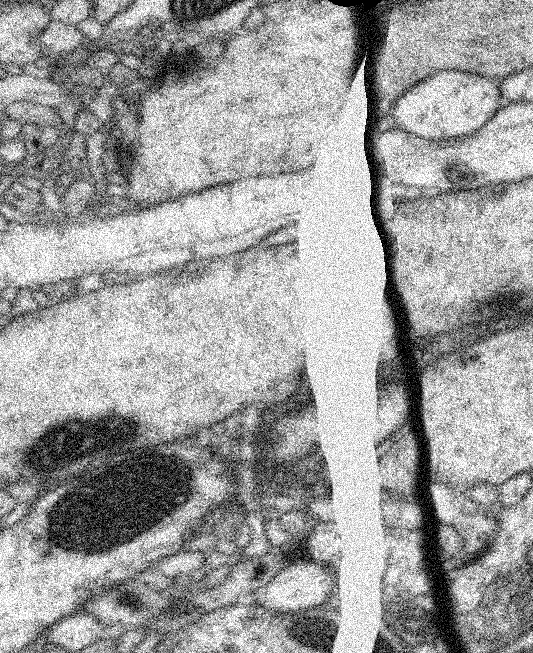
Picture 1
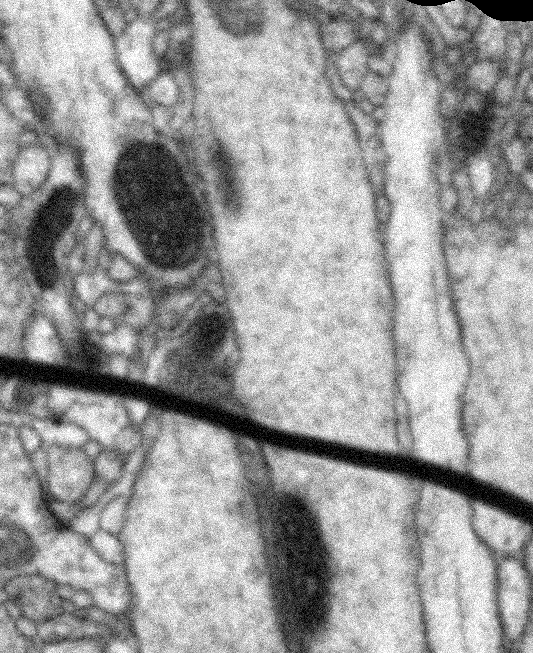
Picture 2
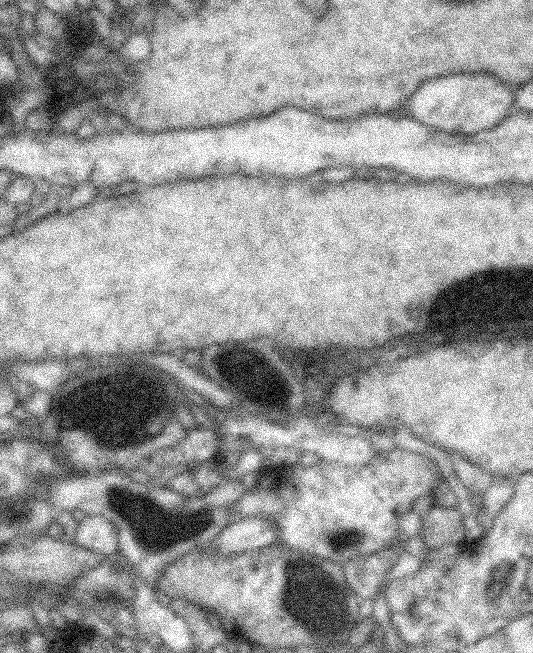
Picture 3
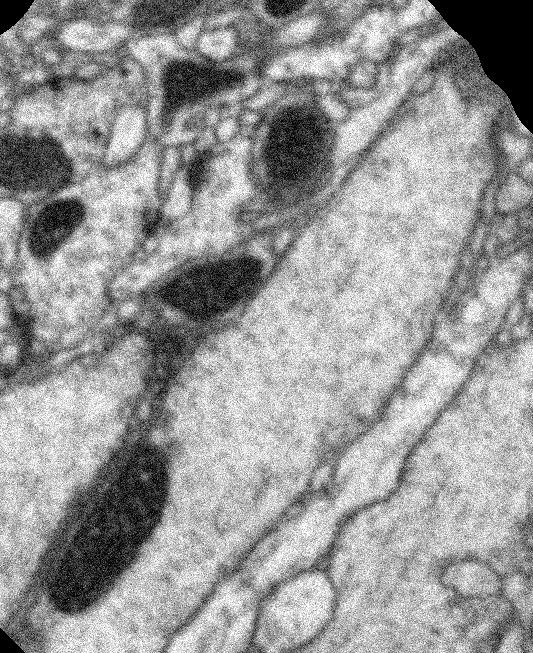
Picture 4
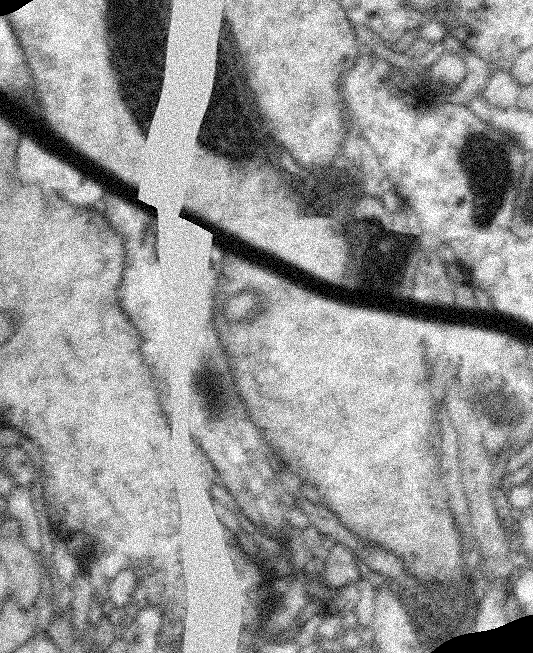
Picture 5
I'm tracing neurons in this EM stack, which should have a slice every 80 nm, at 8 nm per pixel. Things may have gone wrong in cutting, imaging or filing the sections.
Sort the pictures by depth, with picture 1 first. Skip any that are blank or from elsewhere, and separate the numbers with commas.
1, 2, 3, 4, 5

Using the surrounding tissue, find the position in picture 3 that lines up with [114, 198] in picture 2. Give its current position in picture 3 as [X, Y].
[132, 451]

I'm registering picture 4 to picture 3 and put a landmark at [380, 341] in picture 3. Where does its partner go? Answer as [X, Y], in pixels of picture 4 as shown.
[163, 404]

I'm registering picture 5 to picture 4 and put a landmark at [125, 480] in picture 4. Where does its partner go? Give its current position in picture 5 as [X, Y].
[233, 111]

